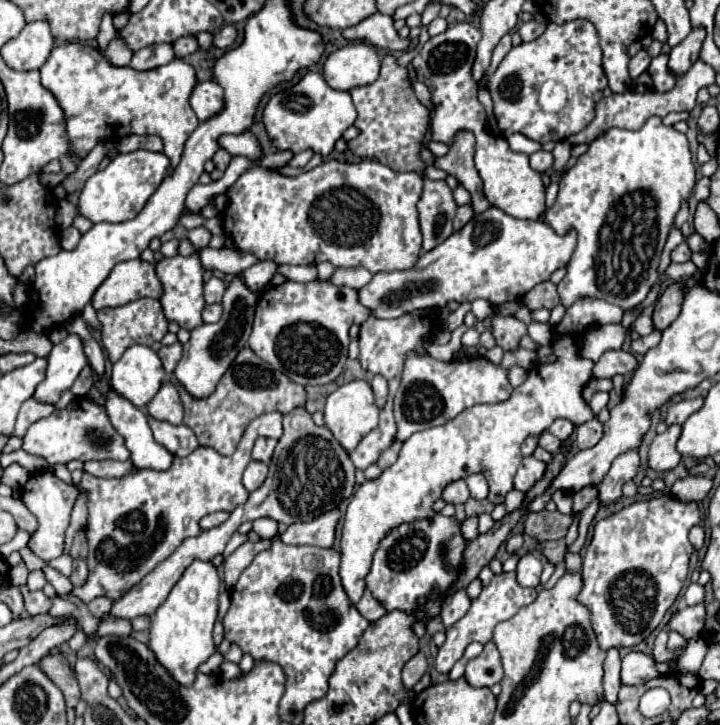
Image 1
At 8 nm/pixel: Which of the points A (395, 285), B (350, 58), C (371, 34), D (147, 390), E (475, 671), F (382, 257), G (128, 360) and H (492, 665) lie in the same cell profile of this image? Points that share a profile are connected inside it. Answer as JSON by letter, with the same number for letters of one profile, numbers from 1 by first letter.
{"A":1,"B":2,"C":3,"D":4,"E":5,"F":6,"G":4,"H":5}

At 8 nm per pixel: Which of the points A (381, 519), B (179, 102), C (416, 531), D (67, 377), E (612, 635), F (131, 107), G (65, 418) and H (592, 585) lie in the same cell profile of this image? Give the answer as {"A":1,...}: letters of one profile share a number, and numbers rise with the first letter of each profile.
{"A":1,"B":2,"C":3,"D":4,"E":5,"F":2,"G":6,"H":5}

